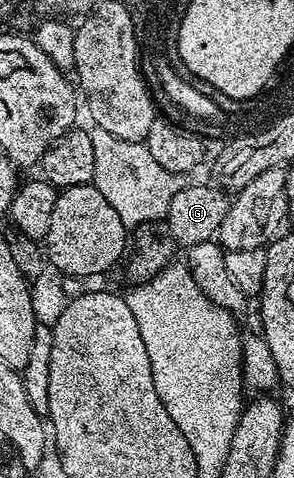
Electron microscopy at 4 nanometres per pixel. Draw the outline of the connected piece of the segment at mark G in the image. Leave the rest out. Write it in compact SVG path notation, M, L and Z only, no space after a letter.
M194 183L191 185L183 185L179 192L172 198L171 205L167 210L164 218L166 224L166 235L170 239L161 239L156 232L153 231L154 227L150 225L143 225L137 228L136 234L132 239L132 251L134 247L134 256L130 259L130 264L126 267L126 275L131 279L131 284L137 285L146 282L147 279L156 277L165 267L171 266L174 255L174 243L179 243L182 249L189 249L192 245L197 243L209 243L217 236L220 229L220 221L224 221L224 217L228 217L228 209L230 208L232 199L227 192L223 191L217 185L209 187L206 183Z

